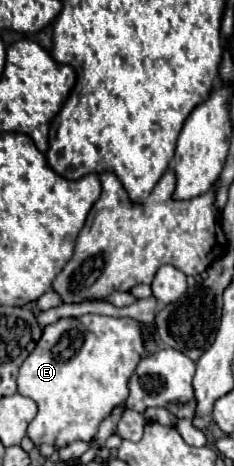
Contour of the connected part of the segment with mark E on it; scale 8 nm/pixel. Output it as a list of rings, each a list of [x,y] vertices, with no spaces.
[[[80,315],[62,317],[42,329],[42,337],[32,351],[32,357],[24,361],[18,375],[18,393],[38,403],[38,415],[28,425],[28,437],[34,445],[52,443],[64,447],[72,441],[92,441],[98,425],[112,413],[114,407],[122,405],[128,397],[128,379],[134,373],[144,353],[142,329],[136,319],[130,317],[106,317],[106,315]]]

